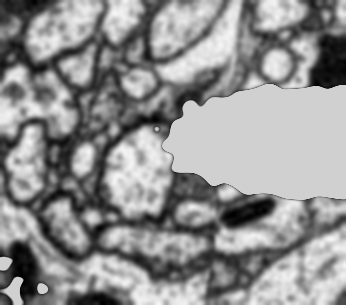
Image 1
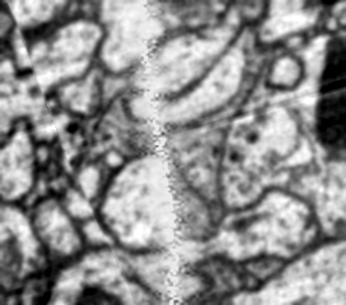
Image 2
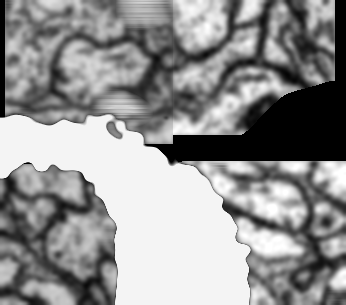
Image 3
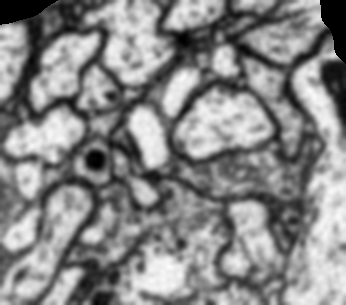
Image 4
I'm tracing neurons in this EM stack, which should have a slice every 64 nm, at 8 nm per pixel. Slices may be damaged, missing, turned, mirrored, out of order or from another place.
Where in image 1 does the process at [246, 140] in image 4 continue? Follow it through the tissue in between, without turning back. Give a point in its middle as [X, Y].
[139, 172]

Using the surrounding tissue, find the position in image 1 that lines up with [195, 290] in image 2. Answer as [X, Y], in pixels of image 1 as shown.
[194, 251]

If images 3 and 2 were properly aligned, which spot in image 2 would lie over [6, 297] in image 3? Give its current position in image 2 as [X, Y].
[139, 163]

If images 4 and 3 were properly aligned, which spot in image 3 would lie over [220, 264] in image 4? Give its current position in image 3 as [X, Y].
[73, 43]

